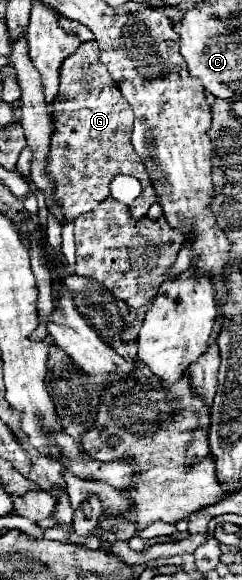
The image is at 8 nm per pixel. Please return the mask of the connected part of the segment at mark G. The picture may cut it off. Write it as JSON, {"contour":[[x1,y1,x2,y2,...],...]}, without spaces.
{"contour":[[96,40,82,42,78,52,64,60,60,70,60,96,54,100,54,108,56,130,52,134,46,168,56,182,56,198,62,202,66,218,74,220,106,200,110,196,110,182,118,174,128,174,142,182,140,200,130,206,130,216,136,220,144,218,156,202,156,192,130,144,134,112,106,68,98,64]]}

